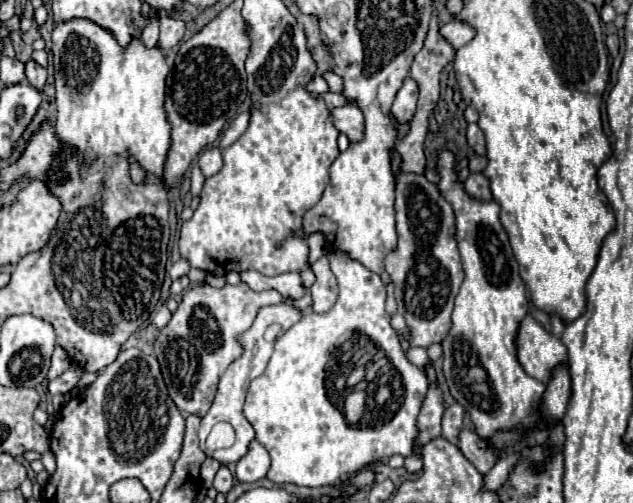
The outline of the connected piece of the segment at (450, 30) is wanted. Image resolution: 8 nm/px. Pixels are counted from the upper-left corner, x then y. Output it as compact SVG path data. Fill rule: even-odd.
M454 19L454 21L446 23L446 25L442 25L440 33L442 33L442 37L446 37L454 45L454 49L460 49L468 41L472 41L472 37L476 35L472 25L466 23L466 21L460 21L460 19Z

